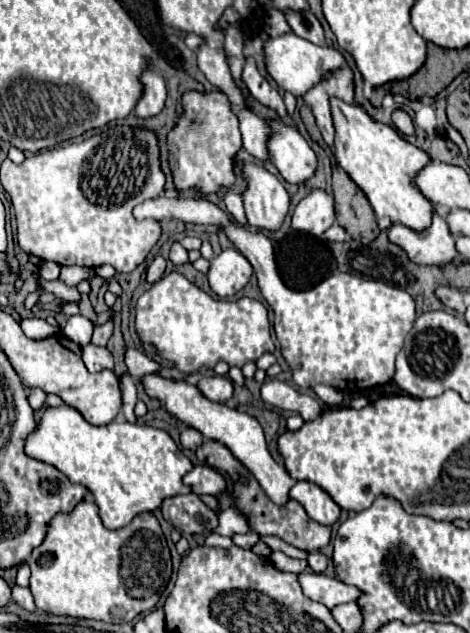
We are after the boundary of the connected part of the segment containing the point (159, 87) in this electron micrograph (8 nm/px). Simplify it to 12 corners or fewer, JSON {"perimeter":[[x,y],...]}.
{"perimeter":[[154,60],[142,74],[144,94],[134,108],[136,118],[160,114],[166,86]]}

